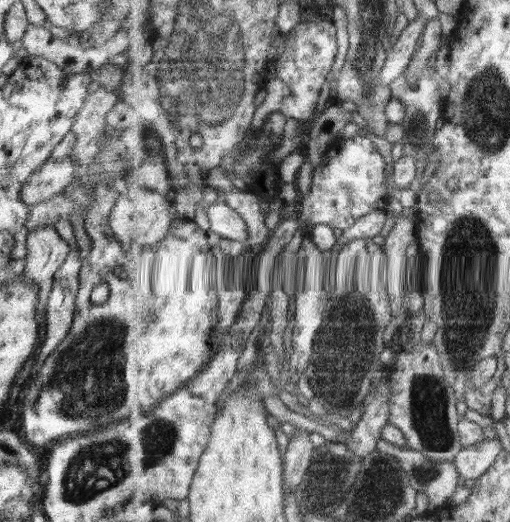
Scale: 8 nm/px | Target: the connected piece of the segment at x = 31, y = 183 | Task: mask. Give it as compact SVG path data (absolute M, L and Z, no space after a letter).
M70 155L61 161L47 159L39 170L27 178L27 182L23 184L23 188L19 192L19 199L25 205L32 206L45 201L45 199L55 197L69 186L77 175L78 168L76 163L71 160Z

